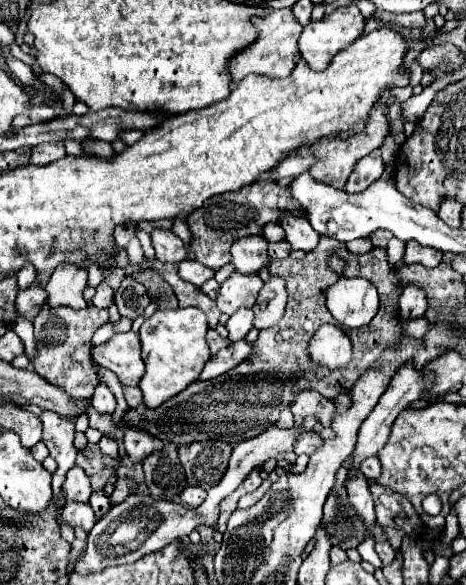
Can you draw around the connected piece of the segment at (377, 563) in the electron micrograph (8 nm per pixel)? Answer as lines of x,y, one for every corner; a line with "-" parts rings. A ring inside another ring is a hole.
369,537
369,539
365,539
365,541
357,547
357,551
361,553
363,561
371,563
375,569
381,569
381,559
379,559
379,555
377,555
377,553
375,553
375,549
373,549
373,539
371,539
371,537

